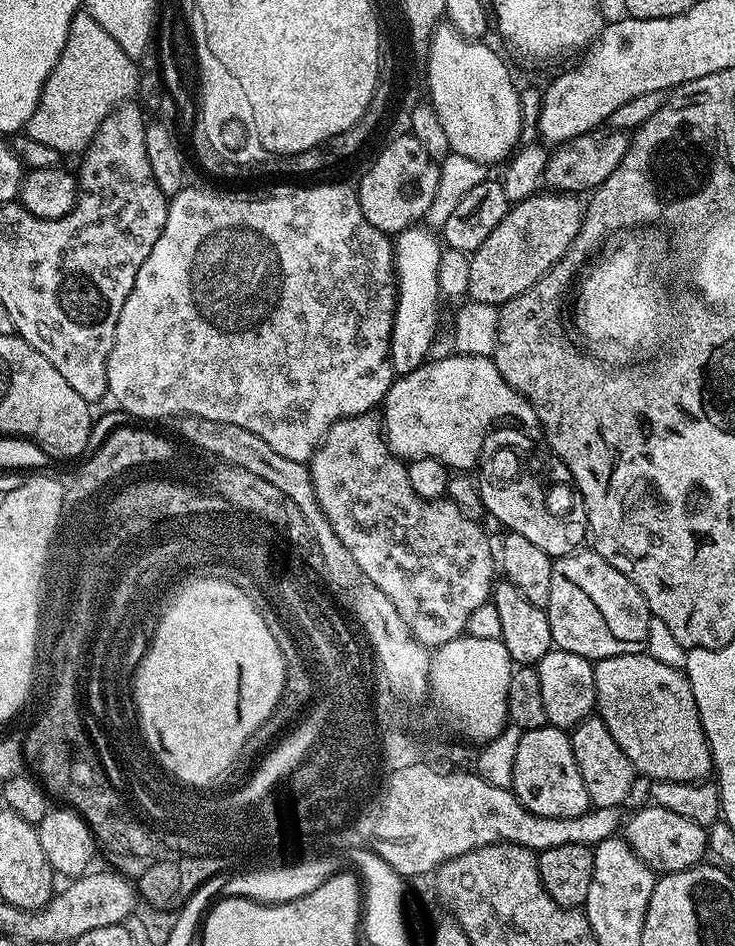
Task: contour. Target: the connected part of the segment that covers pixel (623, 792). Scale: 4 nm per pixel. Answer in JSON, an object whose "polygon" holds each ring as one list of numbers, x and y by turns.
{"polygon":[[593,714,571,729,570,735,578,774,582,774,589,805,594,808,620,808,638,781,638,773,630,758,622,754,622,746,614,742,614,734,610,734,606,722]]}

